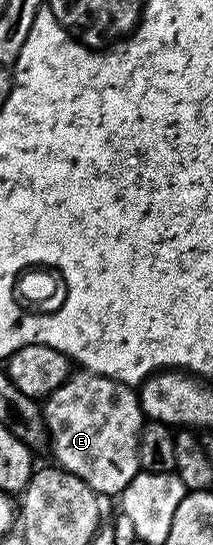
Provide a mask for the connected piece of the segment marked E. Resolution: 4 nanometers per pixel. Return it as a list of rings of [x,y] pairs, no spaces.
[[[76,369],[43,400],[42,414],[55,466],[86,481],[97,496],[119,496],[141,471],[138,437],[146,416],[133,388],[110,377]]]

